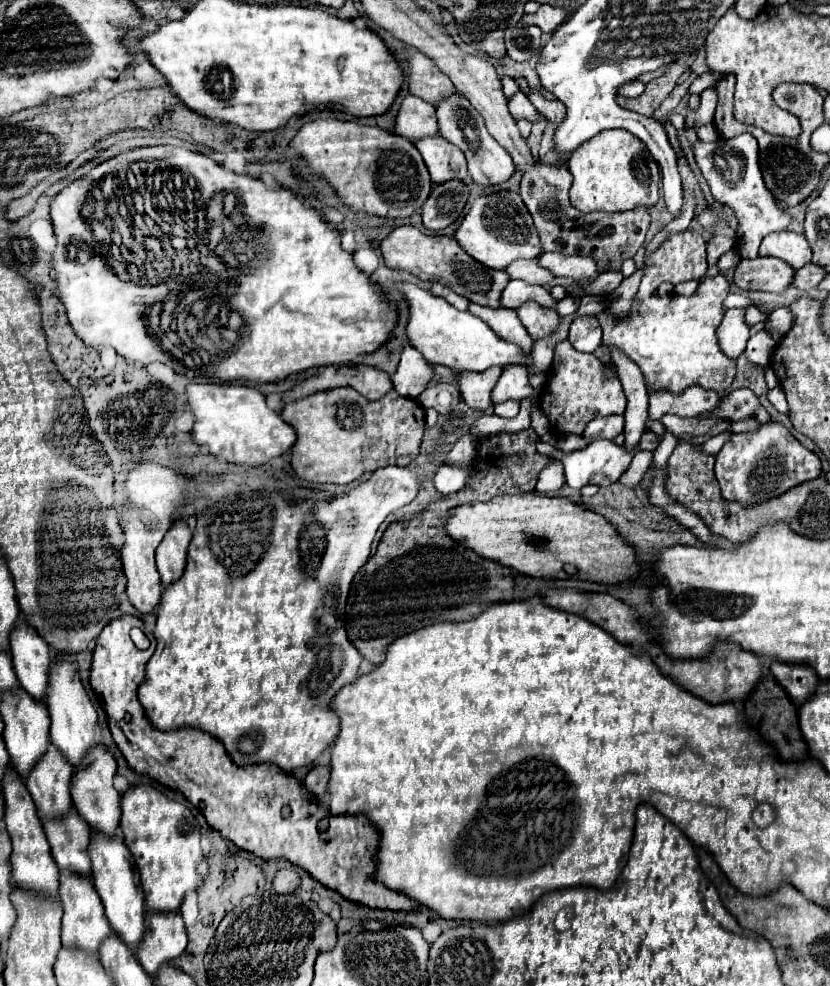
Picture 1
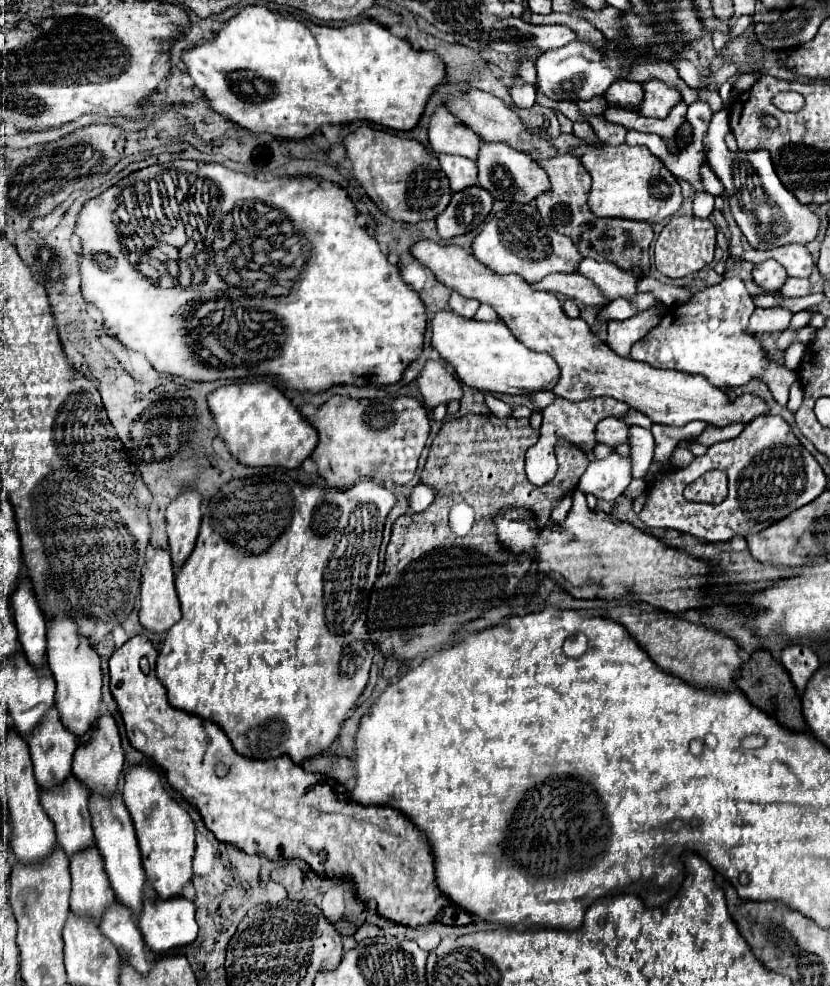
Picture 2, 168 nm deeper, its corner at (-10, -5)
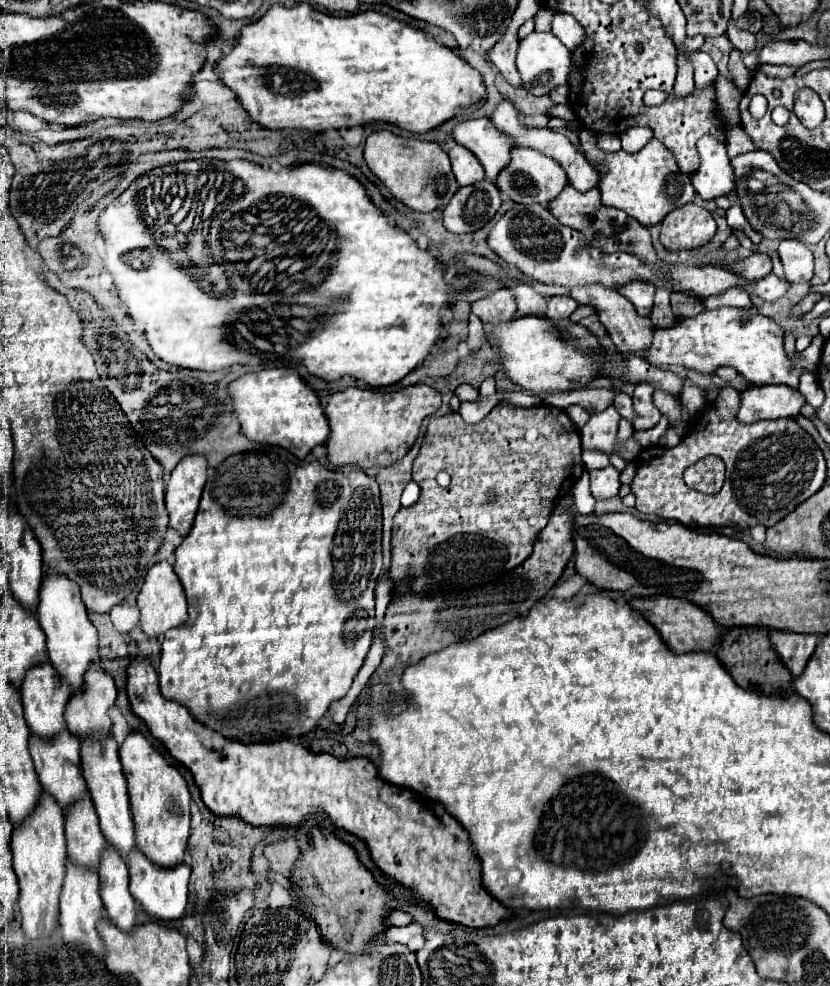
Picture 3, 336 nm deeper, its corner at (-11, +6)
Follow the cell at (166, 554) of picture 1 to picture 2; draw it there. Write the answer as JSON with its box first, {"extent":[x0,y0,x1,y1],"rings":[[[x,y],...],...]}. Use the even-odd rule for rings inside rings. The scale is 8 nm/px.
{"extent":[167,489,201,569],"rings":[[[193,489],[177,495],[167,505],[167,535],[169,535],[169,553],[175,569],[179,569],[191,555],[199,525],[201,525],[201,495]]]}

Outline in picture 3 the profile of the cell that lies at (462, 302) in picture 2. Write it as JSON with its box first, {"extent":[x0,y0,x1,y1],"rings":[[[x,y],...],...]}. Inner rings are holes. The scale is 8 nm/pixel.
{"extent":[470,288,516,324],"rings":[[[498,288],[486,298],[480,298],[470,304],[472,312],[486,324],[486,322],[502,322],[508,318],[516,318],[516,304],[512,292],[508,288]]]}

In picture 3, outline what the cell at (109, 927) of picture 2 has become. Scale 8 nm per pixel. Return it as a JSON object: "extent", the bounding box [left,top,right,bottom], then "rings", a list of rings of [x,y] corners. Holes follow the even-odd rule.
{"extent":[100,850,136,932],"rings":[[[104,850],[104,860],[100,864],[100,896],[104,902],[104,912],[108,920],[122,932],[132,932],[136,926],[136,904],[128,890],[128,866],[120,862],[112,850]]]}

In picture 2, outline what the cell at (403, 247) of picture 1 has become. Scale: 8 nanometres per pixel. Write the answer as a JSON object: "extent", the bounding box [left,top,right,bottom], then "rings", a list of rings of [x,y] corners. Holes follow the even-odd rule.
{"extent":[411,239,769,427],"rings":[[[425,239],[415,243],[411,253],[453,291],[459,291],[463,297],[477,299],[479,303],[489,303],[523,345],[533,351],[549,353],[561,369],[559,385],[553,389],[557,397],[567,401],[583,401],[601,395],[613,397],[645,413],[653,423],[673,427],[683,427],[689,421],[705,421],[713,427],[727,427],[733,423],[747,425],[759,415],[769,413],[769,407],[761,397],[745,393],[731,401],[725,391],[717,389],[701,375],[653,369],[651,365],[633,361],[631,357],[617,355],[589,329],[583,319],[569,319],[553,293],[531,289],[531,285],[519,275],[493,273],[463,247],[439,245]]]}

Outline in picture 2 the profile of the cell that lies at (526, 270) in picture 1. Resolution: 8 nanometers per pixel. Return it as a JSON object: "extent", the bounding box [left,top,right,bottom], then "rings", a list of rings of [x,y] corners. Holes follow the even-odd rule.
{"extent":[533,273,609,307],"rings":[[[553,273],[553,275],[545,277],[543,281],[535,283],[533,289],[561,293],[561,295],[565,295],[569,299],[575,299],[575,301],[587,305],[587,307],[601,307],[601,305],[609,303],[603,297],[603,293],[599,293],[599,289],[595,287],[595,283],[589,281],[587,277],[579,275],[579,273],[571,273],[571,275]]]}

